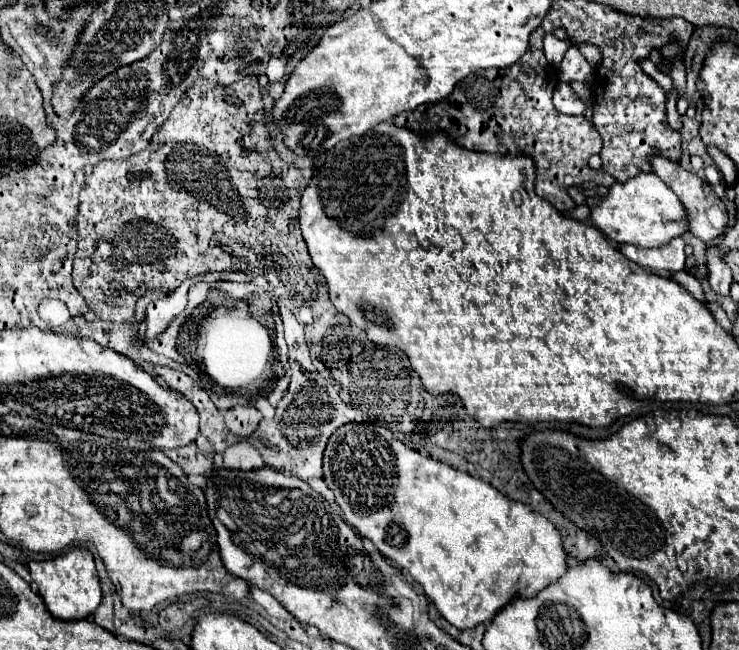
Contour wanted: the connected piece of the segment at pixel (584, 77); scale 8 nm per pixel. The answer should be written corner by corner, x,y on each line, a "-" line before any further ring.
572,46
564,58
562,58
560,64
560,74
562,74
562,80
580,80
580,82
588,82
590,76
592,76
594,68
586,62
586,58
578,52
576,46

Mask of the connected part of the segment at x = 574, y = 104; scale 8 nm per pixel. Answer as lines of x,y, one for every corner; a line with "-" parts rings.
560,82
558,88
554,90
554,106
558,112
570,114
570,116
584,114
588,108
588,104
566,82

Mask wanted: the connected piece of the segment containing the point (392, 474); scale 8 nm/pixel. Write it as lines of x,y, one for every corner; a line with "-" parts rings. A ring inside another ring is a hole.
344,424
344,426
340,426
328,438
328,444
326,444
326,450
324,450
324,482
334,492
336,504
342,508
346,522
352,524
364,538
368,538
386,558
392,558
400,568
404,568
414,582
422,584
424,592
430,596
430,600
440,610
440,614
452,626
456,626
460,630
474,628
478,624
488,624
494,618
494,614
502,606
506,606
516,594
532,596
532,594
540,592
544,586
556,582
556,578
560,578
564,574
564,570
568,568
566,566
566,552
562,548
562,538
560,538
558,530
552,526
552,522
548,522
542,514
534,512
528,504
506,498
502,492
498,492
492,484
484,482
482,478
470,476
468,472
456,470
448,464
442,464
442,462
438,462
430,456
422,456
420,452
404,446
388,428
376,428
376,426
370,426
370,424

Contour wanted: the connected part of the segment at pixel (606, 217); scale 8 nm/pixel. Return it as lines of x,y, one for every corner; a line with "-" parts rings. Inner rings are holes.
642,172
624,184
616,182
608,190
600,204
592,208
592,224
602,230
612,244
658,248
688,232
688,212
680,198
654,172

